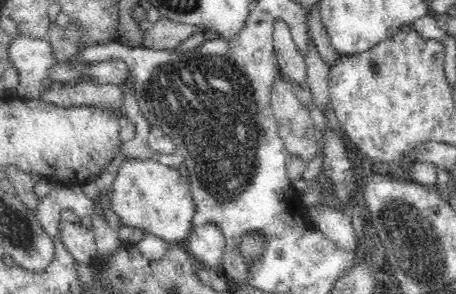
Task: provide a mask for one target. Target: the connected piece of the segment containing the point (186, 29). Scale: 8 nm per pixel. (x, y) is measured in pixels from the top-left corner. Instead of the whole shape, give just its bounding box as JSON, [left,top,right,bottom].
[142,16,198,51]

